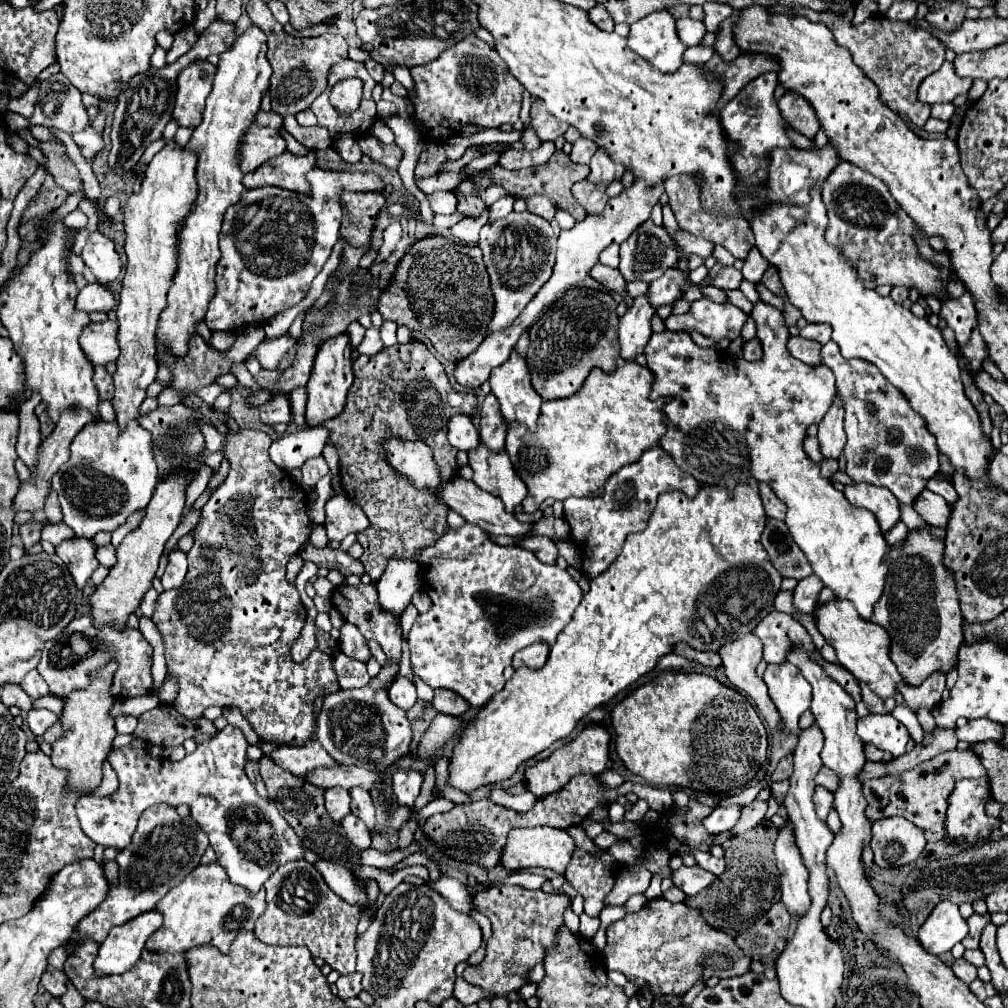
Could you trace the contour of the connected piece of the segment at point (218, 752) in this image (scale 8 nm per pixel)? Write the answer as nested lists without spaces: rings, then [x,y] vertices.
[[[228,724],[212,740],[198,744],[192,754],[186,754],[178,762],[152,758],[144,748],[112,748],[108,762],[115,770],[120,786],[106,798],[78,798],[76,814],[82,832],[104,848],[112,846],[122,850],[130,844],[138,818],[146,808],[152,804],[186,804],[192,810],[192,818],[206,830],[210,846],[216,852],[216,862],[226,870],[230,882],[242,886],[248,894],[256,894],[280,864],[302,860],[306,850],[276,806],[270,800],[260,798],[254,784],[244,774],[246,746],[248,742],[242,730]]]

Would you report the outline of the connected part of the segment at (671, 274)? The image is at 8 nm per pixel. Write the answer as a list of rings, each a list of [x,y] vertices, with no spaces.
[[[670,268],[658,280],[650,282],[648,302],[652,304],[652,308],[660,308],[664,304],[672,304],[682,294],[680,288],[682,288],[684,280],[686,280],[686,276],[680,270]]]

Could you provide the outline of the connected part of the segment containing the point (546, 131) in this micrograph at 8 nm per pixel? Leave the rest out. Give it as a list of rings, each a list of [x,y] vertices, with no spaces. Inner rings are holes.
[[[534,100],[532,102],[532,110],[530,110],[530,118],[532,118],[532,128],[538,132],[540,140],[546,142],[554,142],[558,136],[562,136],[568,130],[568,124],[556,120],[542,104],[542,100]]]

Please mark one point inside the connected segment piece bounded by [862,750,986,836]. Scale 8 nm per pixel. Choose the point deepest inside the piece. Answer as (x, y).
(919, 795)

